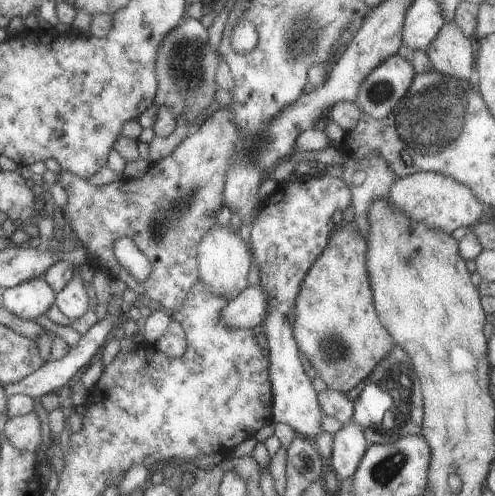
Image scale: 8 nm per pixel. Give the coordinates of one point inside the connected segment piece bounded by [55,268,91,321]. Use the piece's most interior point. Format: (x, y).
(72, 300)

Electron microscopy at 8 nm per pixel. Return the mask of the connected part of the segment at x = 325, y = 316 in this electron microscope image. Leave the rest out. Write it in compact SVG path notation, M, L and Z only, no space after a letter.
M342 222L340 229L334 229L331 233L328 246L319 254L318 258L314 261L314 264L310 267L310 270L306 273L304 280L302 281L302 288L298 293L298 298L296 298L296 317L293 324L293 335L300 349L300 354L304 354L311 364L311 366L316 370L317 376L320 377L332 390L337 390L338 392L346 394L362 382L368 375L373 372L374 367L386 356L390 354L390 350L394 348L394 338L391 334L388 334L384 330L384 326L380 324L378 320L378 312L374 306L372 287L370 286L370 279L368 276L368 269L366 268L366 248L367 240L354 228L352 222Z

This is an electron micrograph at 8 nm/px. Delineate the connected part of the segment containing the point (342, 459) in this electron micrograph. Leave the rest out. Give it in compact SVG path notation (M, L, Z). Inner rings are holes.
M353 419L334 434L329 468L339 480L353 476L368 445L362 426Z

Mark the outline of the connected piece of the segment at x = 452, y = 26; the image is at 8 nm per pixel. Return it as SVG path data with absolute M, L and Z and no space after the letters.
M455 21L446 23L435 41L426 48L433 68L442 74L468 80L470 74L474 72L476 50L472 40L456 26Z

